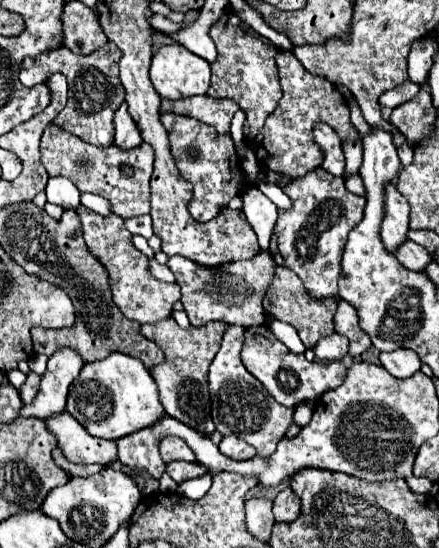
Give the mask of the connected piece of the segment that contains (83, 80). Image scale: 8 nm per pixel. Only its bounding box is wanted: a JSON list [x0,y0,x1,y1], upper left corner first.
[20,42,124,146]

